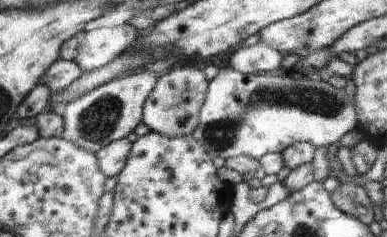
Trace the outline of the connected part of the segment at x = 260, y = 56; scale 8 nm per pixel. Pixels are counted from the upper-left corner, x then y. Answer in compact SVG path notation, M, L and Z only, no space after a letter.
M263 40L252 46L239 48L231 55L227 68L249 75L271 73L281 67L283 56Z

